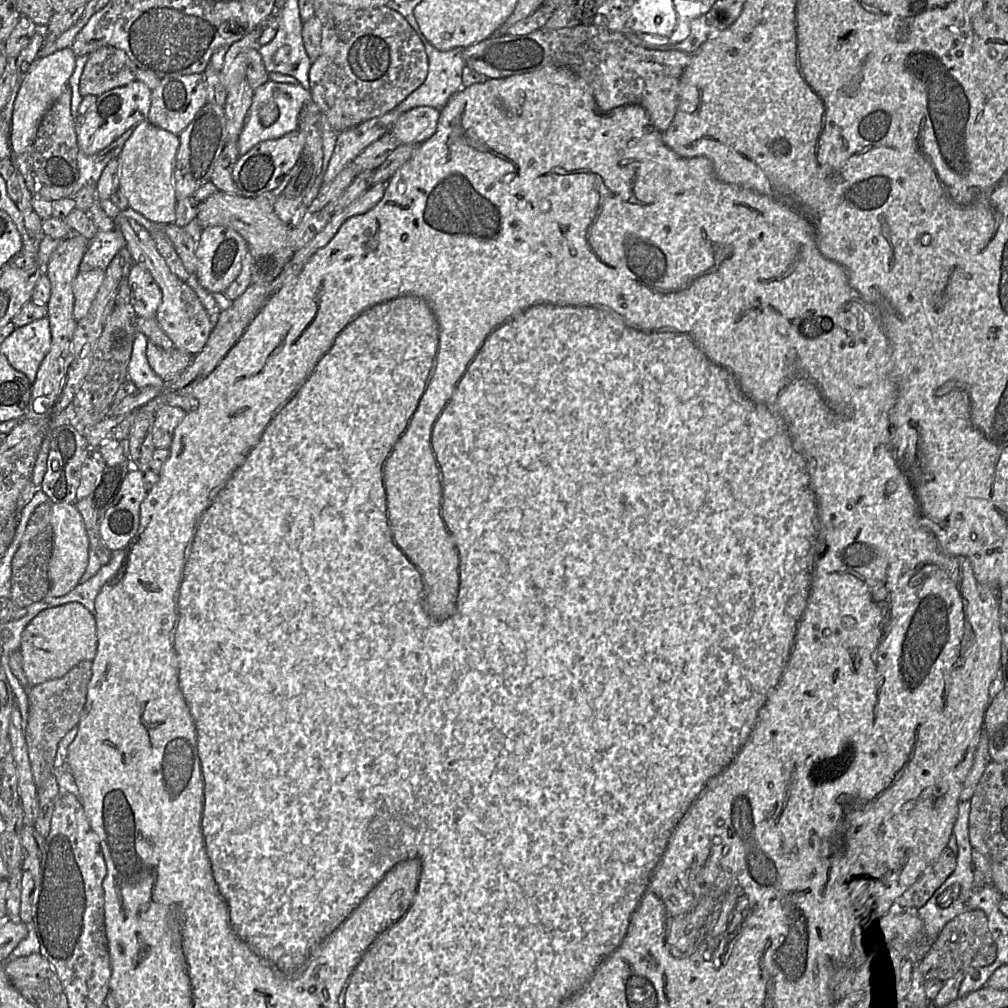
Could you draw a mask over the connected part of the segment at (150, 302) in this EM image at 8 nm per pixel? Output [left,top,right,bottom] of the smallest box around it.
[127,263,162,317]

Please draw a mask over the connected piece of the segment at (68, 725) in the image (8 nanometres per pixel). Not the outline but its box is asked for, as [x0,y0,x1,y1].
[24,661,92,788]

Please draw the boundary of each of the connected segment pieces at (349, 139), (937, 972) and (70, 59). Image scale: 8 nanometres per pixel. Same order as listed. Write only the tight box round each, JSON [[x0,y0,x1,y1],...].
[[322,109,402,186],[918,910,997,982],[10,48,76,156]]

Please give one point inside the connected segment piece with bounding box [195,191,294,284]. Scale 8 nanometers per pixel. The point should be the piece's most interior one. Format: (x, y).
(268, 237)

